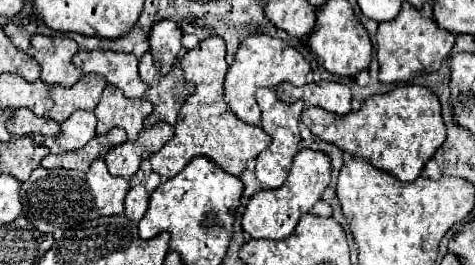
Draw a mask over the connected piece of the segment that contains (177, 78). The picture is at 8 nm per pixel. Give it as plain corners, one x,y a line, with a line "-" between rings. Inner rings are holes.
145,52
139,60
139,74
149,84
149,90
145,92
145,98
153,102
153,112
145,118
145,126
167,122
175,124
179,108
185,104
185,100
195,92
195,84
187,82
183,78
183,72
179,66
173,66
169,74
161,74
151,60
151,52

